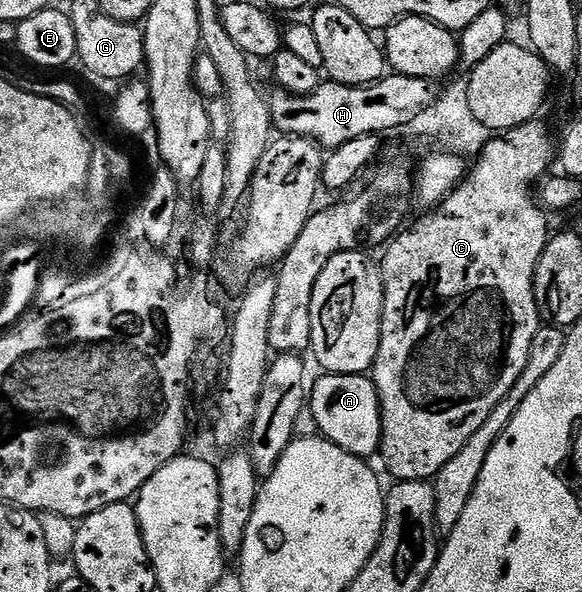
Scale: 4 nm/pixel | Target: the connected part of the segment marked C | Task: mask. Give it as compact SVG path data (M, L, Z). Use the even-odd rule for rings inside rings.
M537 119L529 120L526 124L522 124L518 128L512 128L505 134L498 134L491 138L485 146L483 146L482 152L478 153L476 159L469 165L468 175L463 179L462 183L457 188L453 188L450 191L450 195L442 201L441 204L437 205L426 217L423 218L419 224L414 224L410 229L407 227L405 230L399 231L397 235L393 237L385 245L384 251L386 251L386 257L383 258L382 264L380 260L380 271L382 274L382 285L386 293L384 294L384 310L382 311L382 333L380 334L380 350L376 354L374 359L374 367L372 369L372 379L376 386L376 394L378 395L378 401L380 402L380 414L382 415L382 447L380 449L380 460L386 463L388 471L394 475L395 481L399 480L424 480L429 481L431 478L437 476L438 471L441 470L444 465L451 458L456 458L456 454L460 454L460 450L464 446L464 442L468 442L468 438L472 438L472 434L476 434L476 430L480 430L480 426L484 426L484 422L488 422L488 414L492 414L492 410L496 410L496 406L500 406L500 402L504 398L504 394L508 394L508 390L512 390L512 386L516 386L516 378L520 378L520 374L524 374L524 366L528 366L528 354L532 350L532 338L536 338L540 327L540 305L536 294L534 293L534 271L536 266L540 262L540 258L544 254L546 249L546 243L550 241L552 235L552 229L550 224L546 221L547 213L544 211L541 203L536 199L530 191L535 191L536 185L551 171L552 165L556 160L556 140L550 137L550 132L545 128L544 125L538 124Z

